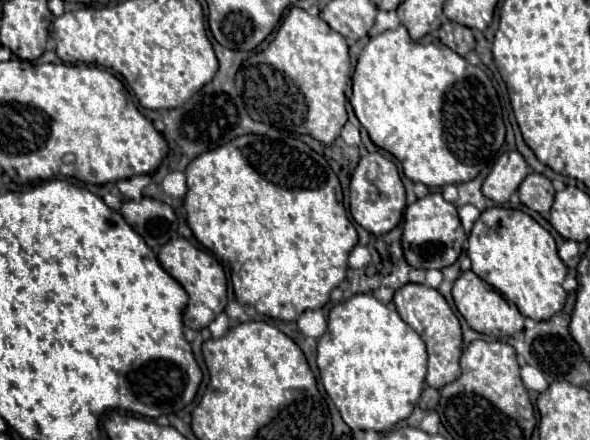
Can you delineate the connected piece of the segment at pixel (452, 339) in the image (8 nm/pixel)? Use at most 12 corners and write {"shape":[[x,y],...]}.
{"shape":[[424,284],[394,294],[428,346],[426,382],[460,376],[462,330],[446,298]]}

